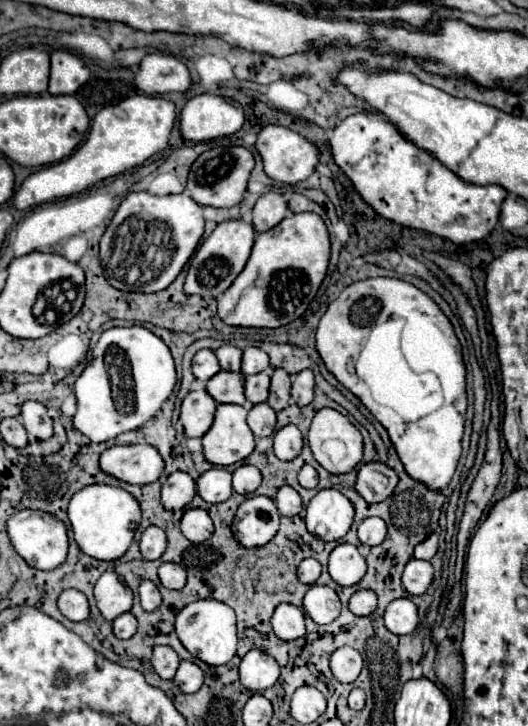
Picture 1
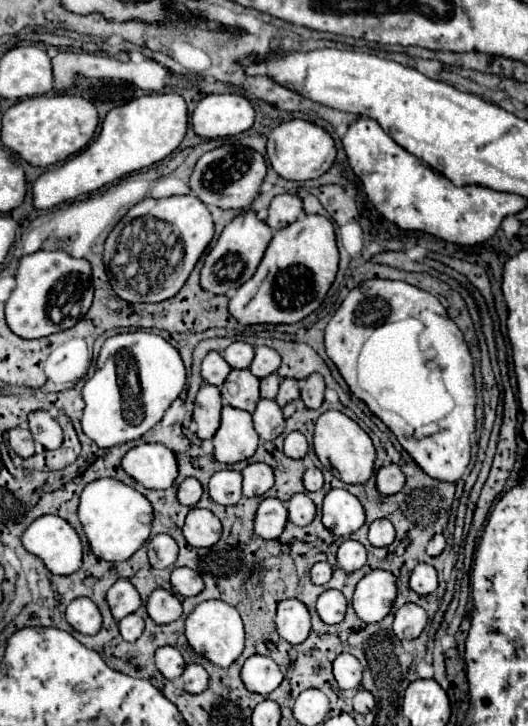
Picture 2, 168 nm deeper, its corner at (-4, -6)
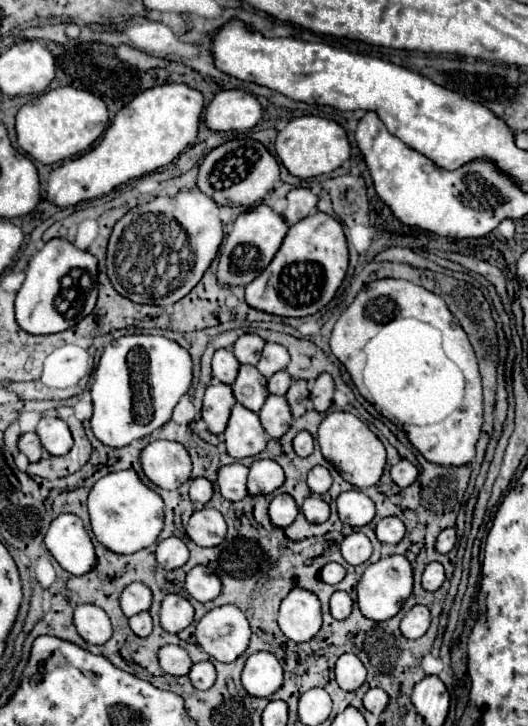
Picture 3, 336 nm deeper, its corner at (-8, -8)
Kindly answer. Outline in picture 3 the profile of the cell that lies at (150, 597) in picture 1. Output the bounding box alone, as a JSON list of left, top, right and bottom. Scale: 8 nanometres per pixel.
[161,595,193,633]

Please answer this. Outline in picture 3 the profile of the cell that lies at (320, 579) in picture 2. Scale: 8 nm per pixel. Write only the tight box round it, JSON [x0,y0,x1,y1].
[321,563,345,585]

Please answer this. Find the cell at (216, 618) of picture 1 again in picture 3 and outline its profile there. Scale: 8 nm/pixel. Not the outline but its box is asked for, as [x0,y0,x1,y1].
[197,605,249,663]

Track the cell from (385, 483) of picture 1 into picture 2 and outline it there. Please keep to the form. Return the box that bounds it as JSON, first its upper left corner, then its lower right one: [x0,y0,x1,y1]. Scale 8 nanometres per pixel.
[377,463,405,495]

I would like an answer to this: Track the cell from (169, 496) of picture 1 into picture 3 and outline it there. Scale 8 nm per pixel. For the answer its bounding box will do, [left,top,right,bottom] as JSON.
[189,477,213,505]

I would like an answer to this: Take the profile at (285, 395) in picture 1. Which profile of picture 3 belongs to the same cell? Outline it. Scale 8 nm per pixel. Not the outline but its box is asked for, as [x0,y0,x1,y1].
[285,381,309,419]

